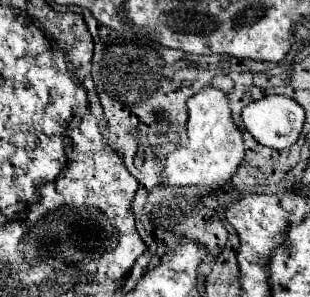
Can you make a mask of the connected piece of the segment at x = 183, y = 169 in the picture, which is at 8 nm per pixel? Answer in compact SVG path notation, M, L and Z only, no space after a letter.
M205 87L191 99L187 99L189 109L189 123L187 123L187 143L167 155L165 163L165 177L169 187L185 187L197 185L205 193L219 189L225 185L233 173L237 171L239 163L243 161L245 149L241 131L231 121L229 101L223 91Z

